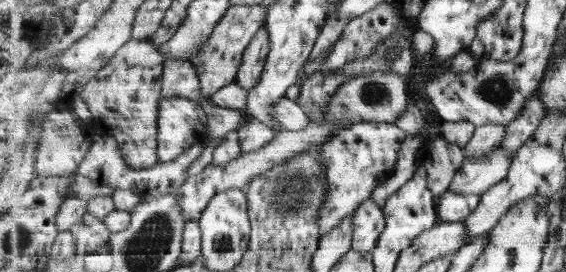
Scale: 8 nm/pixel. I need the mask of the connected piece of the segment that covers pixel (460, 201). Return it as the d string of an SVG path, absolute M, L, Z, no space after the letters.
M445 191L444 194L437 197L437 210L440 222L464 222L481 202L480 195L461 194L458 192Z

